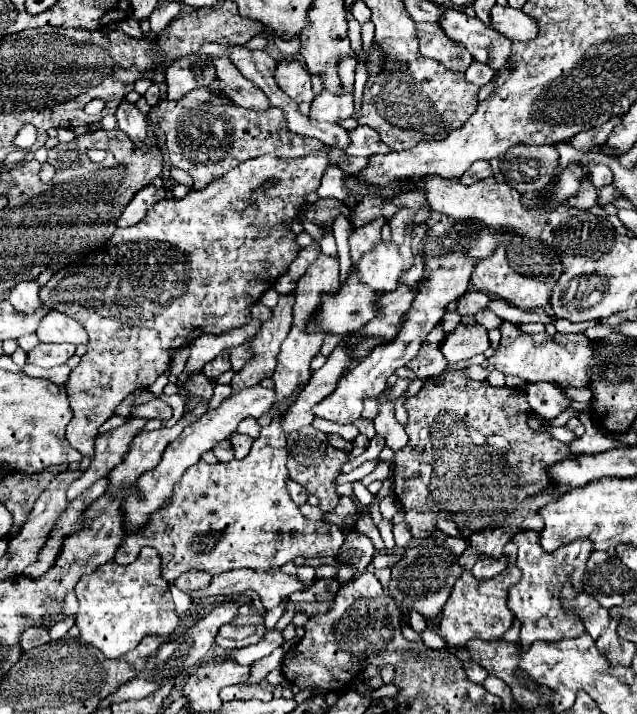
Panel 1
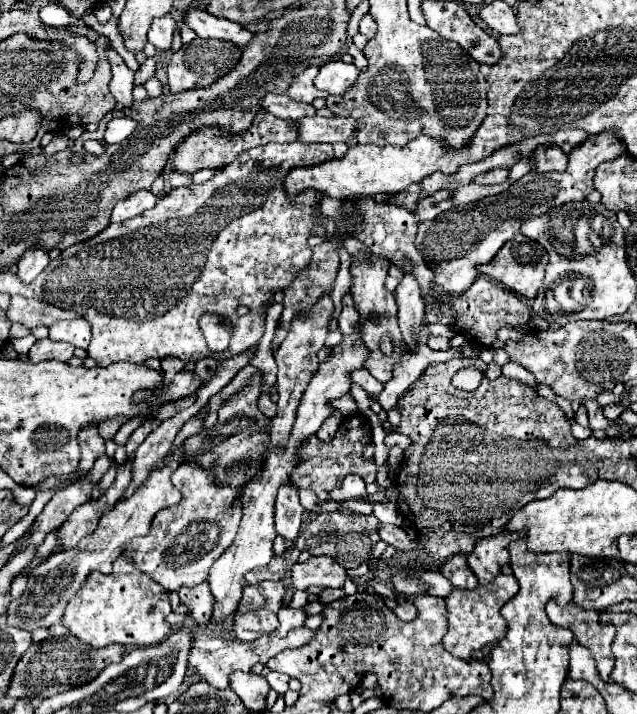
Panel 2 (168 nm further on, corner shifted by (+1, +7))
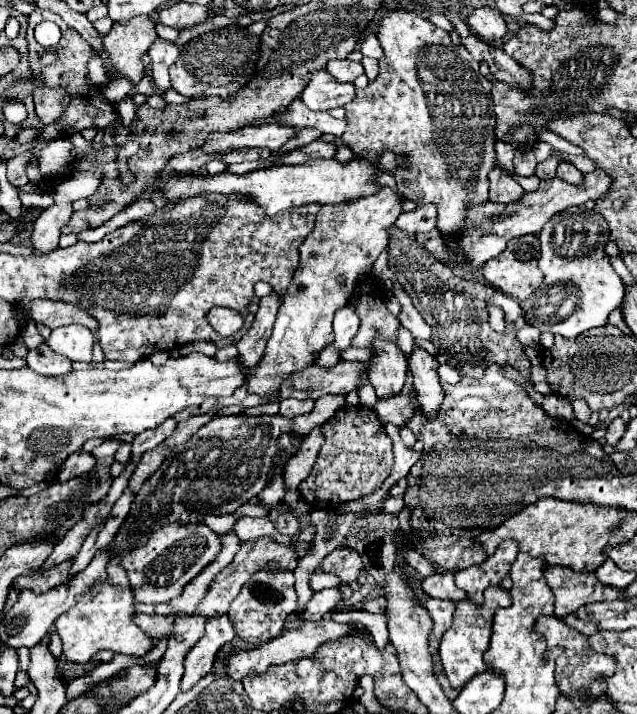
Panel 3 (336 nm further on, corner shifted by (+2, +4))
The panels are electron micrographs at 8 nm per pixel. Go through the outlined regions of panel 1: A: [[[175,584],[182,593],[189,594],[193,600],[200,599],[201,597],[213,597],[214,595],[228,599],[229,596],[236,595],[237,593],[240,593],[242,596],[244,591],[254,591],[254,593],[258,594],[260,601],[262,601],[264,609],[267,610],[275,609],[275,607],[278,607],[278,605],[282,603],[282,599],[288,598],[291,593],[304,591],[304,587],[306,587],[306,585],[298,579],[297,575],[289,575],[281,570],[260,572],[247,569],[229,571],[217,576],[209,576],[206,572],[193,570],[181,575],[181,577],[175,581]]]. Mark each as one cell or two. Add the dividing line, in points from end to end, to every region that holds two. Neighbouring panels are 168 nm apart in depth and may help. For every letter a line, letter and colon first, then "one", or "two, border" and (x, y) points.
A: two, border (212, 576), (210, 582), (203, 589), (188, 593)

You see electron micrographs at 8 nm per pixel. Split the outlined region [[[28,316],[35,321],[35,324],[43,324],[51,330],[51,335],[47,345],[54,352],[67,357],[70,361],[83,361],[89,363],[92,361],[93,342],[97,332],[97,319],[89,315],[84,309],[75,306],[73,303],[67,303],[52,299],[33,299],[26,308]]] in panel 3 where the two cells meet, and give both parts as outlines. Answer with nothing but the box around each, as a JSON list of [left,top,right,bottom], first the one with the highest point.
[[26,299,97,332],[47,324,95,361]]

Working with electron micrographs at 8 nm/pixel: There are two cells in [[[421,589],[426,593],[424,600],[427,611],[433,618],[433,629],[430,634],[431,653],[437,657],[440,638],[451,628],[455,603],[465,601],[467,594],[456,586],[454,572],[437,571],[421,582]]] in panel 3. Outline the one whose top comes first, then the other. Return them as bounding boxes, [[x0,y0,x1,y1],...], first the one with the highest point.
[[421,570,467,603],[424,597,455,657]]

